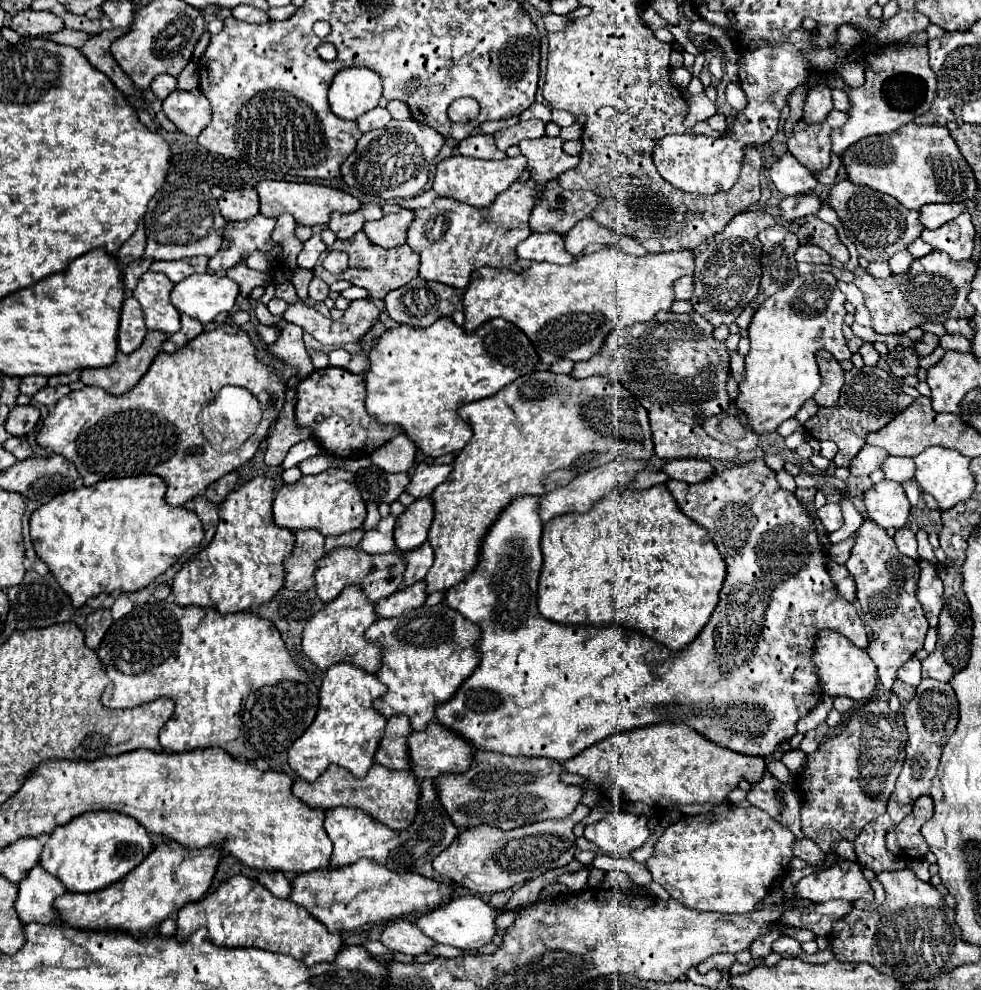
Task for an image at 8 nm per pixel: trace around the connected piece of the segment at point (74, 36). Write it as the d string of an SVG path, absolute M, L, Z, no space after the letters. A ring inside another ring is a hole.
M60 30L60 32L54 32L53 34L44 34L42 38L58 42L58 44L68 44L68 46L74 46L74 48L82 48L84 42L90 38L90 34L76 32L76 30Z

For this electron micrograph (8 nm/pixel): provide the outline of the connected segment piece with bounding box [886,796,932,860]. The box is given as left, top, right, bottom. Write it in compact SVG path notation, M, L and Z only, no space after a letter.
M920 796L914 802L912 812L886 834L886 846L896 854L904 856L904 860L924 858L928 852L928 844L920 834L920 826L932 816L932 798Z

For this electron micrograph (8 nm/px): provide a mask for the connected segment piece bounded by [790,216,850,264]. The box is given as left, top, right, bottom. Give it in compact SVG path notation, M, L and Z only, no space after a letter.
M804 216L800 220L792 220L790 232L794 232L800 240L800 244L814 244L824 248L832 258L840 262L848 262L850 254L848 248L840 242L838 232L832 224L822 222L818 216Z

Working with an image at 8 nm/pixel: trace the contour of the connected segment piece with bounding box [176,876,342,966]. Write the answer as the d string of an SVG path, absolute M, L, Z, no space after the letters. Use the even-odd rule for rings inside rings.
M232 876L200 902L180 908L176 914L176 940L186 942L202 926L208 928L208 938L216 946L244 946L280 952L292 956L298 962L304 962L306 966L332 962L342 948L340 936L330 934L324 924L320 924L314 916L308 916L306 908L272 896L272 892L268 892L268 888L264 888L258 880L246 876Z

